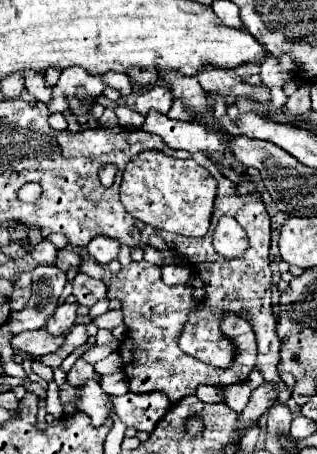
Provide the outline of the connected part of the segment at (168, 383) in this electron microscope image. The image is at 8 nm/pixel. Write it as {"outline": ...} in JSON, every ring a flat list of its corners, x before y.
{"outline":[[130,262,126,268,118,270,110,278,108,298,122,300,124,324,128,328,126,338,120,344,120,356,124,360,124,372,130,384,130,392,146,394,146,392,164,392,170,400,180,400,188,394,194,394,198,386,232,386,238,382,246,382,250,370,256,366,256,336,252,326,236,314,224,312,220,316,222,334,234,344,234,360,228,368,216,368,212,364,204,364,178,348,178,338,188,316,200,306,194,300,194,288,190,284,182,286,166,286,162,282,160,266,150,262]]}

